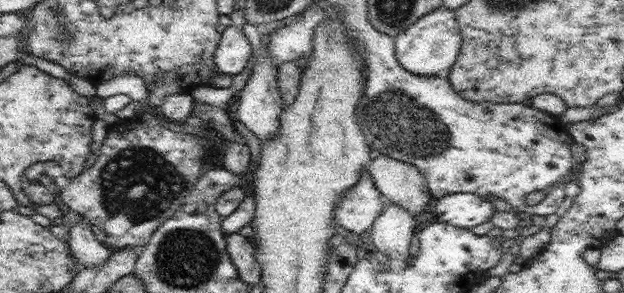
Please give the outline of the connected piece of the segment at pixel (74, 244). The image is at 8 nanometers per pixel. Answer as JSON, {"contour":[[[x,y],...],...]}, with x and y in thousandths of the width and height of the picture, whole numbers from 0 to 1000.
{"contour":[[[130,741],[114,771],[107,833],[128,915],[163,901],[183,853],[154,819],[143,758]]]}

